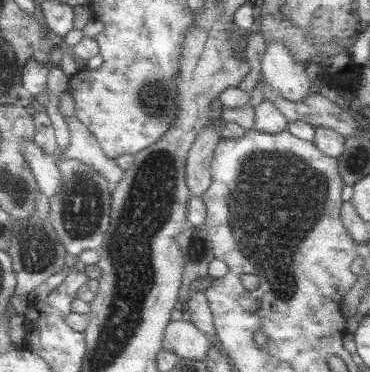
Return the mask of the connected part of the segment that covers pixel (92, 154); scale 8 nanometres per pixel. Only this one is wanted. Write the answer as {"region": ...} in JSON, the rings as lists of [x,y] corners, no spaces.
{"region":[[[77,115],[65,117],[65,123],[69,127],[71,137],[69,137],[69,147],[61,157],[67,161],[81,161],[83,165],[89,165],[103,179],[111,181],[113,189],[117,189],[117,185],[125,177],[125,171],[117,165],[117,159],[111,161],[105,155],[99,139],[91,133],[91,129]]]}

